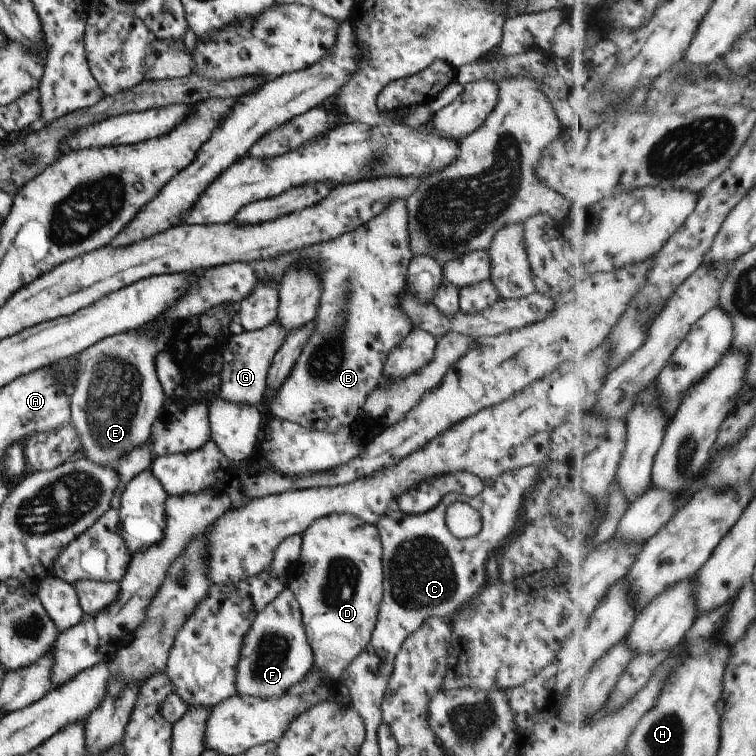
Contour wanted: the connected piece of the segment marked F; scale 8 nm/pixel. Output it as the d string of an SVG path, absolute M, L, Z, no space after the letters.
M286 586L251 623L243 637L237 663L235 686L242 698L278 699L302 683L313 668L313 651L308 643L294 590Z

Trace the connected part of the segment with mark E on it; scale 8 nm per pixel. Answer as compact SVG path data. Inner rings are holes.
M175 324L164 331L148 329L121 333L90 346L76 356L77 380L70 392L71 426L78 434L85 458L100 467L116 467L118 460L131 449L149 445L156 418L165 406L165 393L158 381L155 359L161 351L170 350Z

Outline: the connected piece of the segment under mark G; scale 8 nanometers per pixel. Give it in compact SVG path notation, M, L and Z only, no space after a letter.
M277 320L255 332L242 332L240 336L230 335L221 352L220 390L212 397L238 405L262 407L267 392L266 378L275 353L284 343L286 333Z

